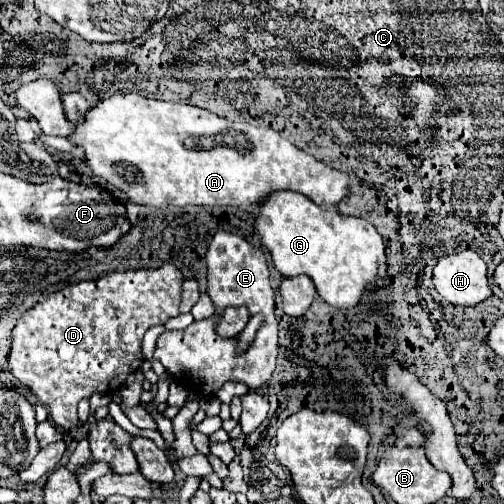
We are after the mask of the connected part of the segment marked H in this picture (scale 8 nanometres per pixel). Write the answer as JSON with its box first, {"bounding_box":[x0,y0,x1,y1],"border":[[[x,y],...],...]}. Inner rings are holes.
{"bounding_box":[433,250,493,306],"border":[[[473,250],[439,258],[433,270],[433,286],[447,302],[457,306],[477,306],[493,294],[487,264]]]}

